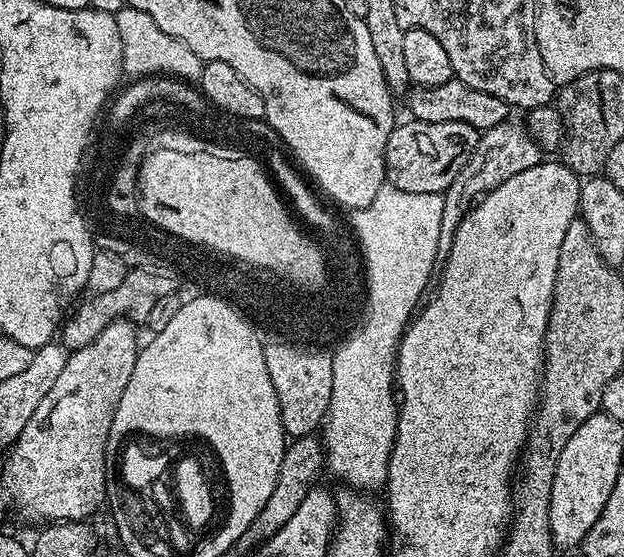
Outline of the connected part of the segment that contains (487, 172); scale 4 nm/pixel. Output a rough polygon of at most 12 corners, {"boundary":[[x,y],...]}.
{"boundary":[[522,121],[479,135],[443,191],[445,256],[461,220],[493,188],[544,161]]}

